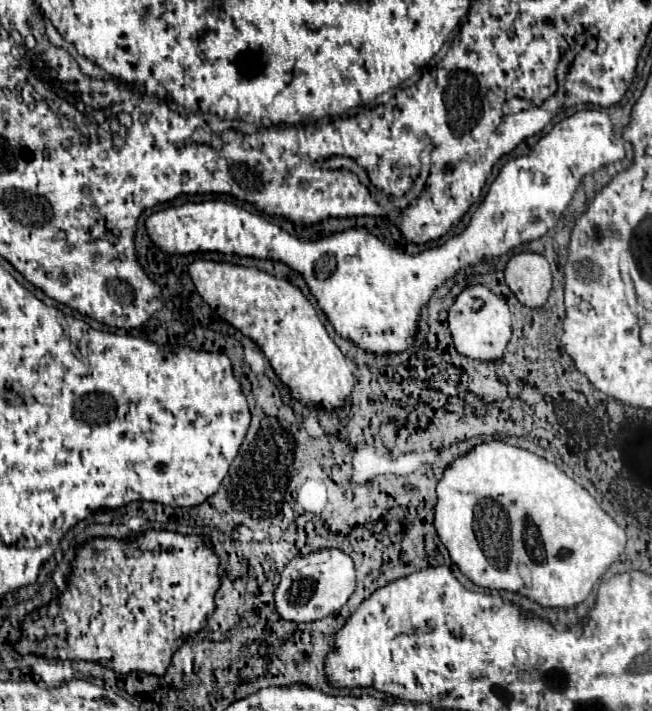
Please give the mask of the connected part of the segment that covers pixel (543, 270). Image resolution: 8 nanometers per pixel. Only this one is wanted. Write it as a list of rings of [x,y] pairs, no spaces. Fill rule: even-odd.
[[[519,252],[505,266],[505,284],[529,308],[541,308],[551,292],[549,262],[535,252]]]

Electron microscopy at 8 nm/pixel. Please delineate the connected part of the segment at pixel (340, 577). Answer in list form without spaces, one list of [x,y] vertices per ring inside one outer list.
[[[323,548],[305,556],[293,558],[281,572],[281,582],[275,590],[277,612],[291,622],[313,622],[325,618],[345,606],[355,592],[355,564],[339,548]]]

